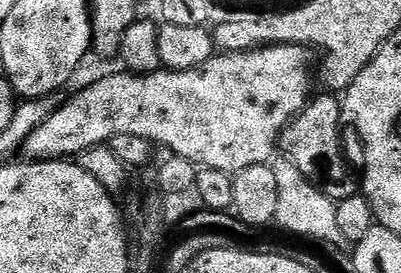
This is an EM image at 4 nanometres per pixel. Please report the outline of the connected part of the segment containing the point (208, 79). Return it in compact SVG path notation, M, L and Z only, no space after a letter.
M283 44L274 46L263 45L259 48L253 48L243 52L217 53L205 66L199 66L196 70L161 69L154 74L123 72L124 74L112 74L109 78L100 78L93 86L88 86L85 90L78 91L69 102L64 103L62 106L57 105L55 109L53 109L52 115L42 124L38 124L38 128L34 128L34 132L30 132L30 136L24 141L22 147L23 157L29 162L72 160L77 156L84 155L87 150L92 150L95 146L111 143L112 137L114 137L115 134L121 134L122 136L138 136L153 144L159 144L159 142L161 142L166 149L172 150L168 152L178 157L188 158L197 168L221 170L233 176L246 168L254 168L254 164L271 163L273 161L272 153L277 153L280 144L280 135L284 133L285 126L287 126L296 115L301 114L310 101L308 81L314 78L314 62L312 66L311 60L308 59L308 54L309 51L302 46L286 46Z

